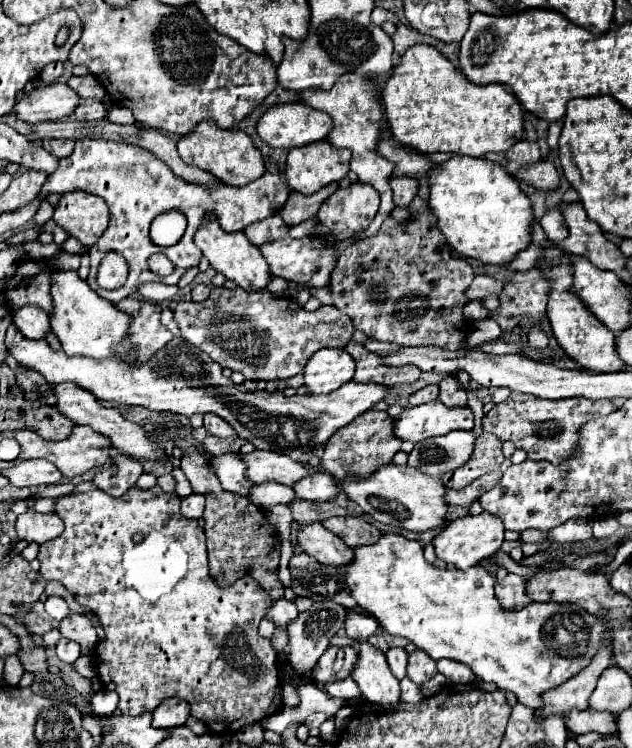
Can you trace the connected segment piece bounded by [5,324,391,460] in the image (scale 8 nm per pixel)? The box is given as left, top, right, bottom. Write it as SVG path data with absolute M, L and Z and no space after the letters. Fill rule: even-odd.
M15 324L7 328L5 346L21 366L41 372L51 386L73 382L91 392L97 400L127 406L145 406L159 412L167 410L183 416L213 412L227 420L235 428L235 434L247 438L251 444L255 444L255 448L287 452L289 456L293 456L293 460L299 460L303 454L307 454L305 450L313 450L315 446L325 444L335 430L373 408L391 392L391 388L385 388L381 384L357 382L347 382L325 396L305 394L285 398L283 392L267 394L261 390L247 390L243 384L233 384L231 378L225 378L217 362L213 362L205 352L193 348L179 336L175 336L167 346L153 354L149 362L137 368L127 368L117 360L97 362L85 356L69 358L61 350L53 352L45 340L31 340L23 336Z

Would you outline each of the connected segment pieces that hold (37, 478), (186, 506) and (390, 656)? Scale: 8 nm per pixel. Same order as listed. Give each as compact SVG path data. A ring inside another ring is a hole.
M29 460L1 472L11 486L39 486L39 484L57 484L63 474L47 460Z
M189 494L181 500L181 512L187 518L201 518L203 516L203 508L205 508L205 496L201 494Z
M391 648L387 652L387 662L397 680L403 680L407 676L407 652L403 648Z

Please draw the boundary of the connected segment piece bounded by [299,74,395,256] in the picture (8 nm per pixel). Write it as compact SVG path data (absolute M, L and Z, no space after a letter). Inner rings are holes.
M345 74L345 76L339 76L337 82L333 84L331 90L305 90L305 92L299 92L299 98L317 108L317 110L323 110L327 112L331 118L333 118L333 128L331 132L327 134L327 142L331 142L333 146L337 148L349 148L351 150L351 162L349 162L349 168L359 176L359 182L365 182L365 184L371 184L373 188L377 188L377 192L380 196L380 206L378 213L375 216L375 220L369 224L369 228L361 234L357 234L353 240L335 240L333 242L333 252L335 256L339 256L349 244L355 244L367 236L373 236L379 226L384 222L385 218L389 215L389 210L395 207L393 203L393 196L391 196L391 188L387 184L387 180L391 178L391 172L393 172L393 164L387 162L383 156L375 154L375 146L377 146L377 140L381 138L379 136L379 128L381 128L381 106L377 102L377 96L375 96L375 88L361 76L357 74Z

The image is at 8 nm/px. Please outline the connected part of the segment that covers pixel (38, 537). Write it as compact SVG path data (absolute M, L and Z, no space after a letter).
M29 510L21 516L17 516L17 522L15 522L17 538L27 540L27 542L37 542L37 544L57 538L63 532L63 528L65 528L65 524L55 512L41 514L41 512Z

